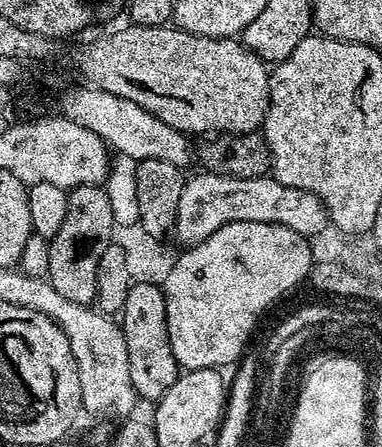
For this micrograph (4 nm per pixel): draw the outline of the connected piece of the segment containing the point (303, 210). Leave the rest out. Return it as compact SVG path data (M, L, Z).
M203 171L202 176L194 176L185 181L180 194L180 202L176 210L176 218L172 236L182 246L204 242L220 226L228 226L228 222L268 222L288 226L288 230L296 230L296 234L307 238L327 227L326 207L316 194L296 190L296 186L286 186L284 182L275 180L267 174L256 178L232 178L218 176L214 172Z

